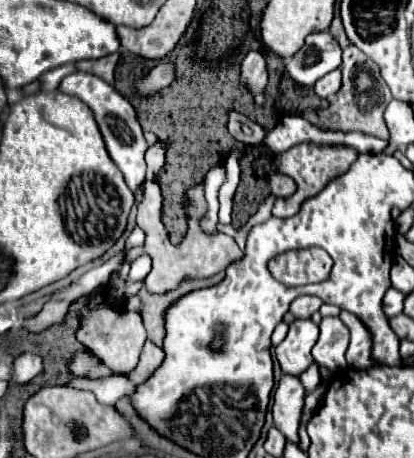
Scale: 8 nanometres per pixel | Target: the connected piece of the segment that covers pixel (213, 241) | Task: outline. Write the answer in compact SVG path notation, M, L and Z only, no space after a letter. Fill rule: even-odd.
M149 182L145 184L145 192L143 192L143 200L137 208L137 224L139 228L143 228L145 232L145 244L143 246L136 246L127 251L124 260L132 262L139 256L147 253L153 258L153 270L147 276L147 290L149 292L165 292L171 290L169 284L177 286L181 282L181 278L185 276L213 276L221 270L225 270L231 262L239 260L243 256L243 250L237 246L237 242L221 232L215 234L207 234L201 228L201 218L207 212L207 202L205 202L205 192L203 192L205 184L197 184L193 188L187 190L185 194L185 202L183 202L183 210L189 218L189 230L185 240L179 246L173 246L169 242L169 232L165 228L165 224L161 222L161 206L163 206L163 194L157 182Z

